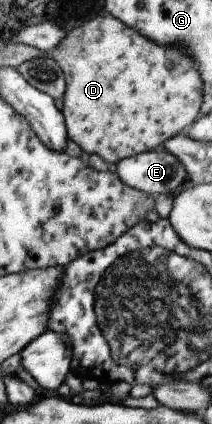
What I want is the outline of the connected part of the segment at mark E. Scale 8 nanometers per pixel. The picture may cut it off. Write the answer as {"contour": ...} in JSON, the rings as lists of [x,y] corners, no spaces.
{"contour":[[[164,148],[119,160],[115,173],[126,186],[151,196],[177,192],[188,178],[182,163]]]}

